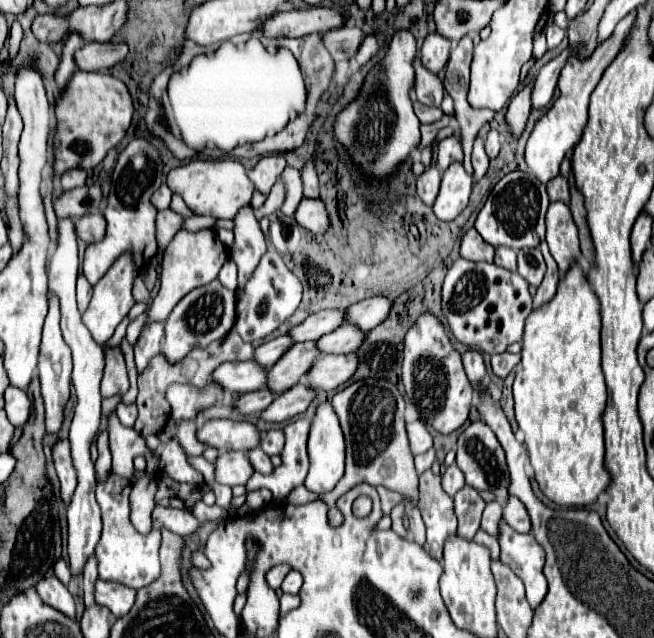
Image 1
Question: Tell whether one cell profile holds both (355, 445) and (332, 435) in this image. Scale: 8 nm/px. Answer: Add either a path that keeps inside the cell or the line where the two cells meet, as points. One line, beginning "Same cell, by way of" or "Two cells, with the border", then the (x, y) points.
Two cells, with the border (303, 485), (308, 490), (311, 490), (313, 494), (326, 493), (333, 490), (344, 477), (346, 441), (338, 415), (335, 413), (331, 402)

